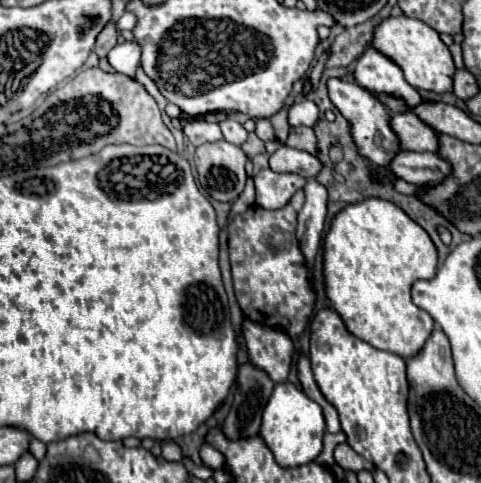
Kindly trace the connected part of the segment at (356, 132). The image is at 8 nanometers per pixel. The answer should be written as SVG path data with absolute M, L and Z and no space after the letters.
M327 79L327 93L331 103L343 113L343 117L353 127L353 141L365 161L375 165L377 169L385 169L389 159L399 151L399 139L389 127L389 113L385 105L381 105L375 97L371 97L357 83L347 83L343 79Z

